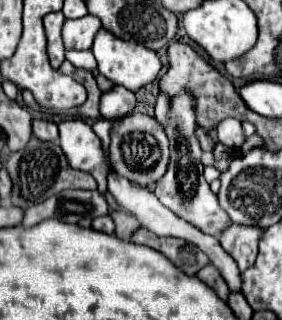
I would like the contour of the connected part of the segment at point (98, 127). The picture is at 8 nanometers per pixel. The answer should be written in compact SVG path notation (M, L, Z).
M100 118L100 120L96 120L96 122L92 124L96 136L102 140L104 152L108 152L108 144L110 144L110 126L112 126L112 122L110 122L110 120L104 120L104 118Z

